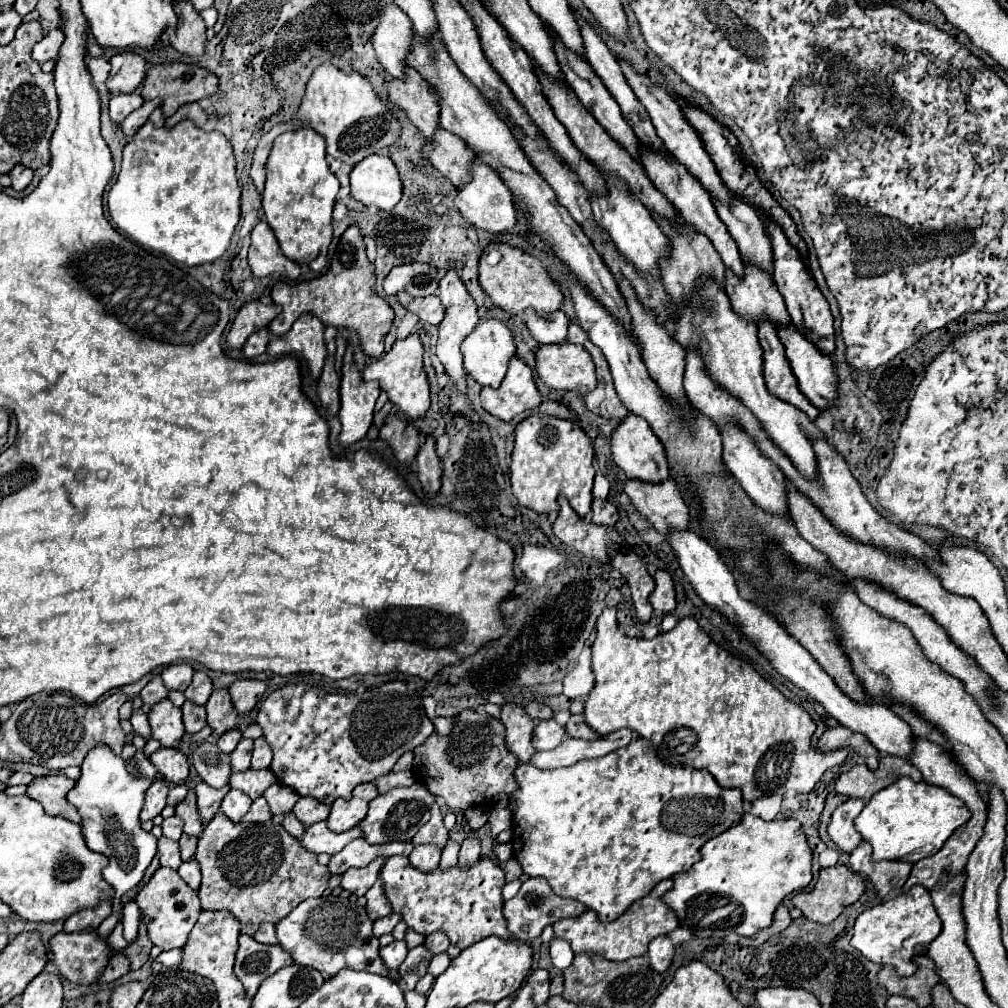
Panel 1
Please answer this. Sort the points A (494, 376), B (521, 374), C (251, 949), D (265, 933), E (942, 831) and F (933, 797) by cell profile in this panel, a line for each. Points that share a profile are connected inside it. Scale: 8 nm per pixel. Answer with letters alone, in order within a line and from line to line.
A
B
C
D
E F

